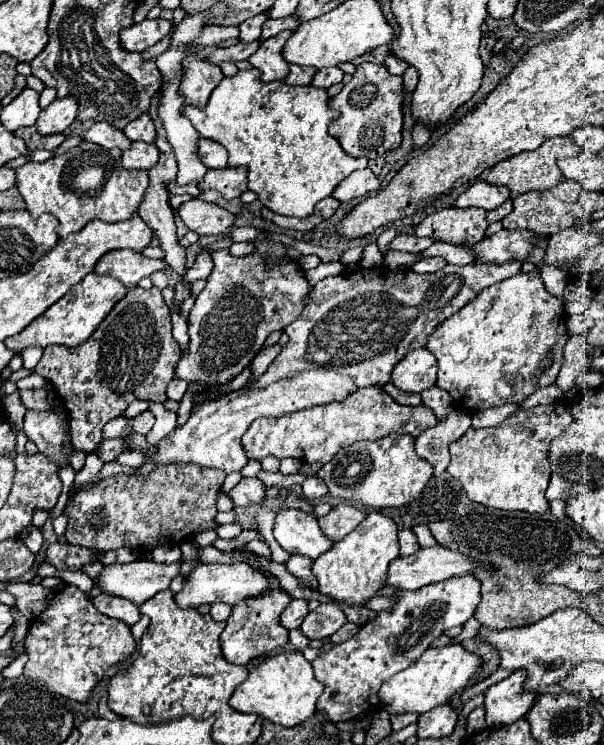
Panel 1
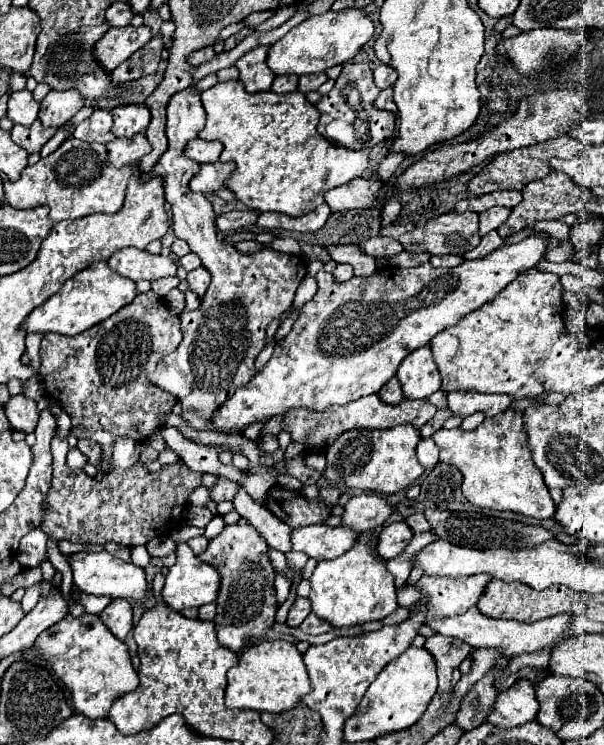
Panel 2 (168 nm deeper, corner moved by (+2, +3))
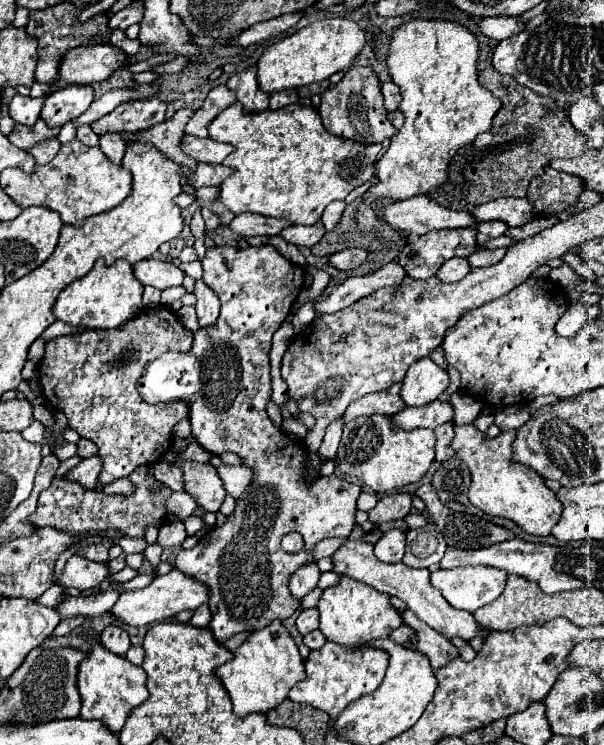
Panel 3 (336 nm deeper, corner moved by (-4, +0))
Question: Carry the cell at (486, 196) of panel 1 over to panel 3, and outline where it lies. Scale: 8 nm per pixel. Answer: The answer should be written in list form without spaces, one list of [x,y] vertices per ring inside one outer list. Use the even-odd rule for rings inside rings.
[[[498,198],[488,204],[482,204],[478,208],[472,208],[472,216],[478,222],[490,222],[490,220],[502,220],[510,228],[528,224],[532,216],[532,204],[526,198]]]

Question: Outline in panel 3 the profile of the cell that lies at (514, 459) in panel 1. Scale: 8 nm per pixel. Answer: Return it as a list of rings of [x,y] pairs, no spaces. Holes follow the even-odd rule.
[[[474,422],[464,426],[454,426],[452,448],[456,450],[456,456],[464,464],[468,464],[472,474],[468,500],[490,516],[500,516],[516,522],[528,534],[548,536],[552,526],[560,520],[562,506],[556,494],[544,484],[544,480],[534,470],[528,470],[528,466],[512,466],[510,456],[512,456],[514,438],[516,438],[516,430],[504,432],[488,440],[480,430],[476,430]]]

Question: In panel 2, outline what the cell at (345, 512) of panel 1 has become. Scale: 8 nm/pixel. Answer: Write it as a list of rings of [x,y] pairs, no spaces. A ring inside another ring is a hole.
[[[354,495],[344,505],[344,513],[340,519],[342,519],[342,527],[348,527],[352,531],[364,531],[382,525],[392,511],[394,509],[378,495],[374,497]]]

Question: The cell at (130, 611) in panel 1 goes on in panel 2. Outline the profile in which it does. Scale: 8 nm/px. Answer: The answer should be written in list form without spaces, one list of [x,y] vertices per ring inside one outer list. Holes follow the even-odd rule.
[[[114,599],[100,613],[100,619],[110,627],[110,631],[118,639],[124,639],[126,633],[132,629],[132,605],[126,599]]]

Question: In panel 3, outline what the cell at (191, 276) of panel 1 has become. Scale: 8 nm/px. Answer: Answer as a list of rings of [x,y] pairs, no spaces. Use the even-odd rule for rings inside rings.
[[[196,280],[194,294],[198,298],[196,314],[198,314],[200,328],[208,328],[208,326],[216,324],[218,310],[220,310],[220,302],[216,302],[216,294],[212,294],[212,290],[208,290],[208,286],[202,284],[202,280]]]

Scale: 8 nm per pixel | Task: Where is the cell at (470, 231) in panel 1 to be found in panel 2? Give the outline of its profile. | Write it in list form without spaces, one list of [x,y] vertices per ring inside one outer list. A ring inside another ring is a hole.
[[[442,213],[400,237],[400,243],[410,253],[428,251],[430,255],[464,255],[480,243],[478,213]]]

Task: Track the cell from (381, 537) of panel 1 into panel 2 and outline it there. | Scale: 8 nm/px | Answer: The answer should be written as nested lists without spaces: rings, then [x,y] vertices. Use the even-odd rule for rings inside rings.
[[[362,531],[354,547],[348,549],[344,555],[330,561],[318,561],[310,577],[310,603],[316,615],[330,621],[334,627],[348,627],[374,619],[384,619],[398,607],[394,575],[390,575],[386,559],[374,551],[376,545],[378,543],[370,539],[370,531]]]

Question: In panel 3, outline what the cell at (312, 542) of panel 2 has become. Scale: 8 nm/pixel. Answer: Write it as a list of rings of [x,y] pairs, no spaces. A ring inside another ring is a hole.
[[[356,525],[352,534],[348,536],[348,542],[332,556],[334,558],[334,572],[338,574],[346,574],[358,582],[364,582],[372,588],[376,588],[378,592],[384,592],[388,596],[396,596],[400,600],[404,600],[408,604],[408,608],[428,626],[432,626],[436,632],[444,634],[444,636],[460,636],[464,640],[470,640],[476,636],[478,630],[478,622],[470,612],[464,610],[456,610],[452,606],[448,606],[448,602],[444,602],[442,594],[428,582],[430,572],[426,568],[410,568],[402,562],[398,564],[384,564],[380,562],[374,552],[372,546],[368,546],[366,542],[360,542],[360,534],[364,534],[360,525]]]

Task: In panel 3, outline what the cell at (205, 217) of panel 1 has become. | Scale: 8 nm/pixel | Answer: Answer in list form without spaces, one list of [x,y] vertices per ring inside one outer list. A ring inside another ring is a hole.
[[[240,214],[230,222],[230,228],[242,236],[272,236],[280,234],[288,226],[292,226],[288,220],[264,218],[260,214]]]

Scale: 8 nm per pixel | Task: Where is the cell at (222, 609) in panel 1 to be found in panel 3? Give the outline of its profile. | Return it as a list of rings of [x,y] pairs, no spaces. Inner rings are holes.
[[[202,604],[202,606],[198,606],[198,608],[194,610],[194,616],[192,616],[190,624],[192,624],[192,626],[196,626],[196,628],[206,628],[206,626],[208,626],[208,622],[210,622],[210,618],[212,618],[212,614],[210,614],[208,606],[206,606],[206,604]]]

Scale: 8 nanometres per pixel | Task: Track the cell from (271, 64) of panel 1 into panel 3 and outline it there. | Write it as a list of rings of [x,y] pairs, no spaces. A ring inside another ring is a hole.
[[[250,66],[242,72],[232,74],[226,80],[226,88],[236,94],[236,100],[242,104],[244,112],[262,112],[268,108],[268,94],[260,92],[258,80],[256,80],[256,68]]]

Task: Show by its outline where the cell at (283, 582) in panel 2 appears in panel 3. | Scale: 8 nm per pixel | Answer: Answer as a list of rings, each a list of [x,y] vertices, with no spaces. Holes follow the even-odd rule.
[[[274,620],[266,628],[252,632],[238,648],[234,648],[232,660],[216,668],[214,674],[228,690],[228,696],[234,704],[234,714],[246,716],[254,712],[268,712],[286,700],[288,690],[304,678],[304,660],[298,654],[288,630],[280,620]]]

